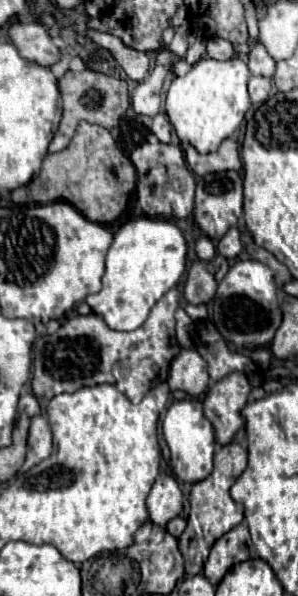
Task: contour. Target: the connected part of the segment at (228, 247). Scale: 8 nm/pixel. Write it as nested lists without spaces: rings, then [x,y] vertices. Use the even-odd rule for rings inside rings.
[[[229,228],[227,234],[217,242],[217,252],[221,256],[225,256],[227,260],[237,258],[237,254],[241,252],[241,240],[239,240],[239,230],[237,228]]]

